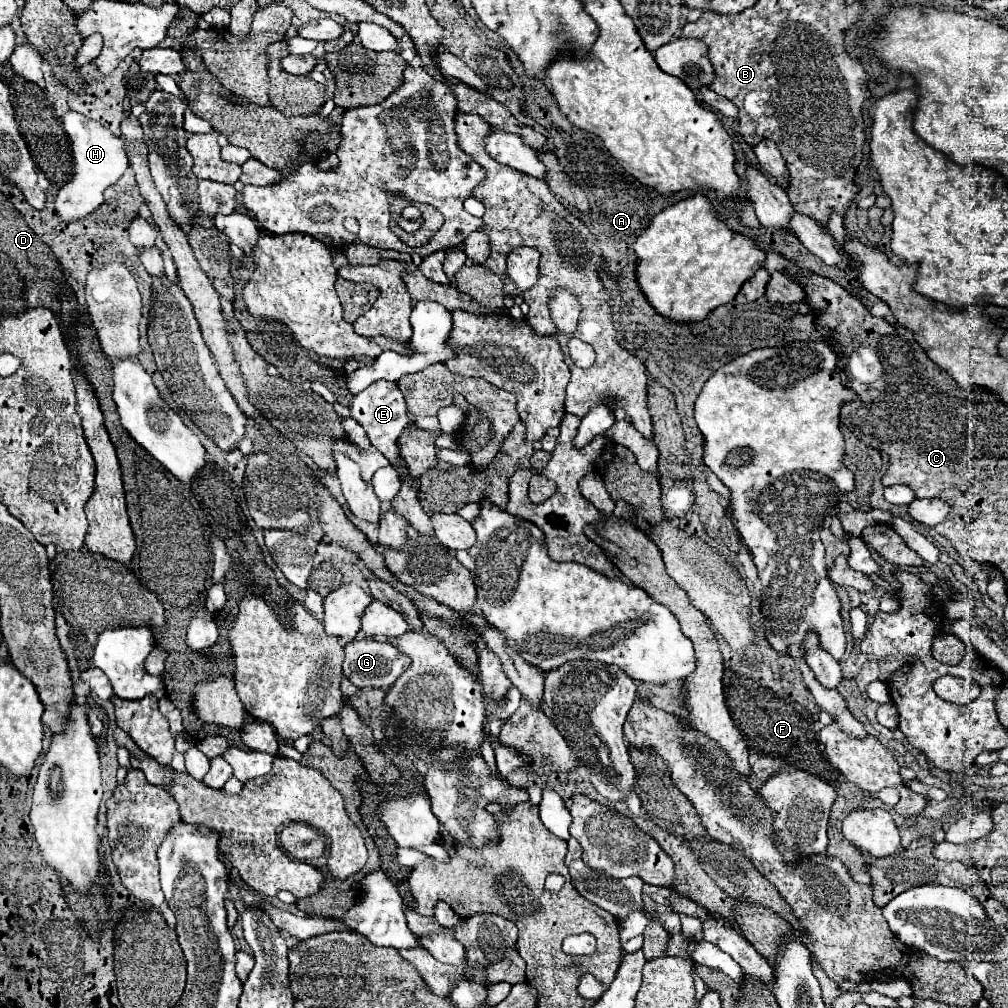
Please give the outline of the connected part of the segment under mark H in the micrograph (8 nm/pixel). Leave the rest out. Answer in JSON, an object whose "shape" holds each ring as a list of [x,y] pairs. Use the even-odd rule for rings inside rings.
{"shape":[[[66,111],[62,115],[64,131],[72,145],[72,157],[74,157],[74,177],[62,185],[62,189],[56,195],[56,213],[62,223],[74,223],[86,215],[90,215],[96,207],[104,201],[104,189],[108,185],[114,185],[118,177],[128,167],[128,157],[124,151],[124,139],[116,137],[108,129],[104,129],[98,121],[92,121],[76,111]]]}

